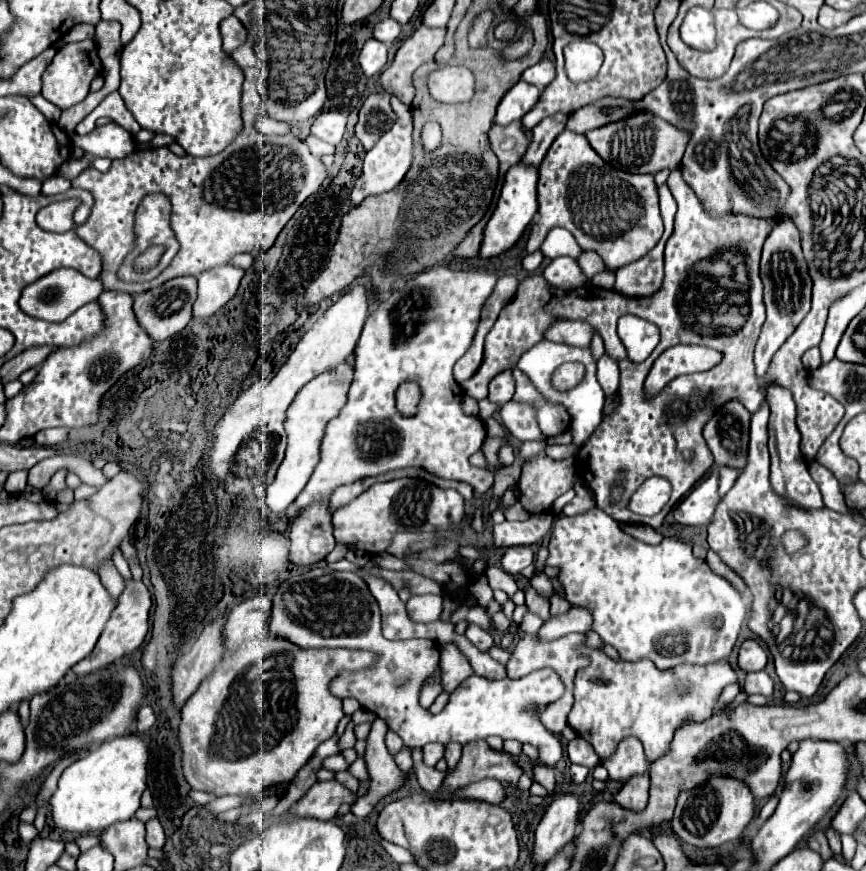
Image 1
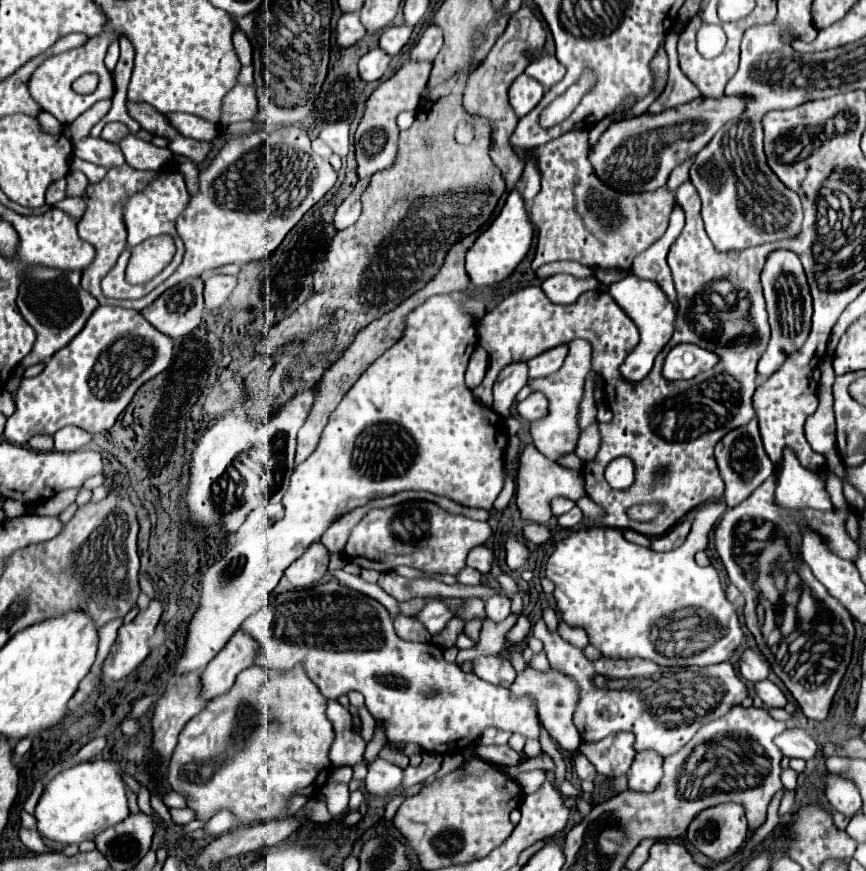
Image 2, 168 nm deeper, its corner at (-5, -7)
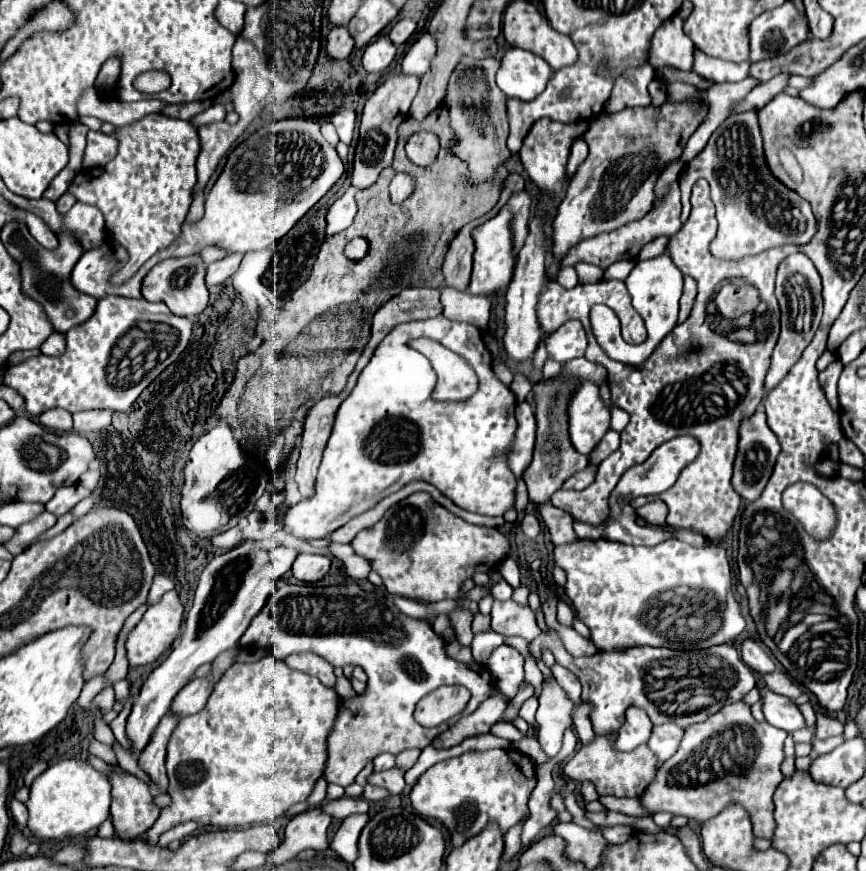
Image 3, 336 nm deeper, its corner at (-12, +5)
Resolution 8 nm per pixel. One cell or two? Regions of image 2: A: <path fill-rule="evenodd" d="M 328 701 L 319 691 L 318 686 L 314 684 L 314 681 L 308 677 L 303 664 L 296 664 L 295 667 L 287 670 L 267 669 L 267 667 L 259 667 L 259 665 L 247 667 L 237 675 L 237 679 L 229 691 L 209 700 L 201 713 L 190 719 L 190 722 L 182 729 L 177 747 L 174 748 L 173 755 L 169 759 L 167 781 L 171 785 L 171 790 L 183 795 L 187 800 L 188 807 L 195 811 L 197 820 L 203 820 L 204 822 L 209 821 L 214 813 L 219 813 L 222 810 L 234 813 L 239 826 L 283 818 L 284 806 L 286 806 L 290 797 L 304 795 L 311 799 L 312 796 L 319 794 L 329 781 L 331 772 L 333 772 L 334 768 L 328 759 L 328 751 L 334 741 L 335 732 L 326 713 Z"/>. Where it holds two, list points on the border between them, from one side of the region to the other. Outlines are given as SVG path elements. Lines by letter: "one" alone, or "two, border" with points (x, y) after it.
A: one

